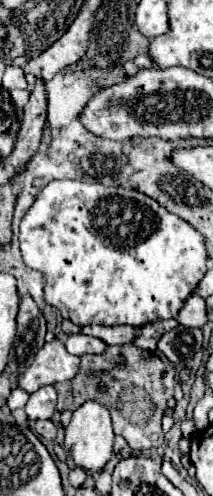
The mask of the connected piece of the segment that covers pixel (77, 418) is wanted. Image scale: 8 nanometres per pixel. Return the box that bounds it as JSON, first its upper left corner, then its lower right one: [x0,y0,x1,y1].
[64,400,114,472]

